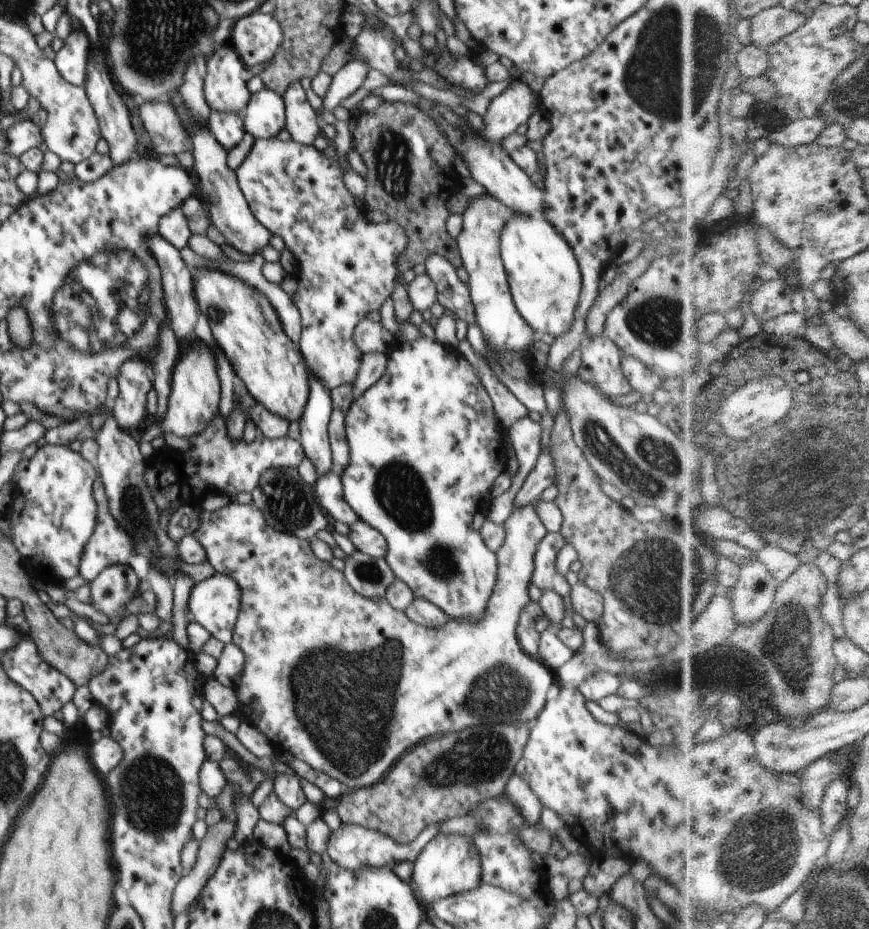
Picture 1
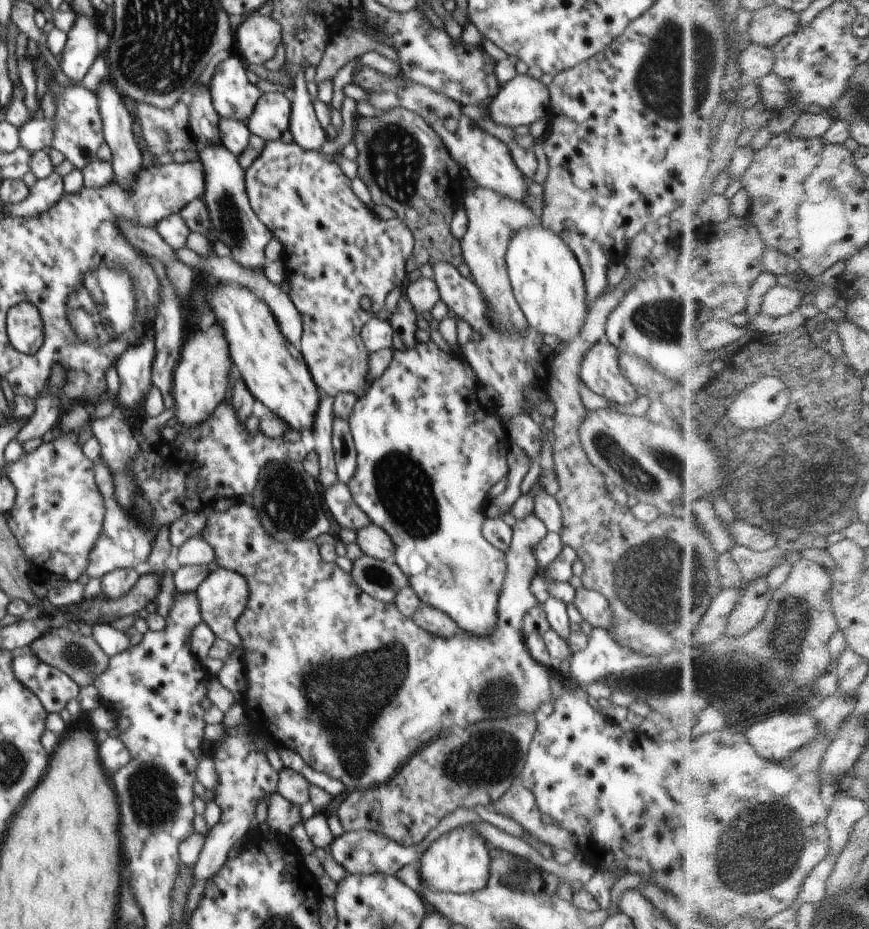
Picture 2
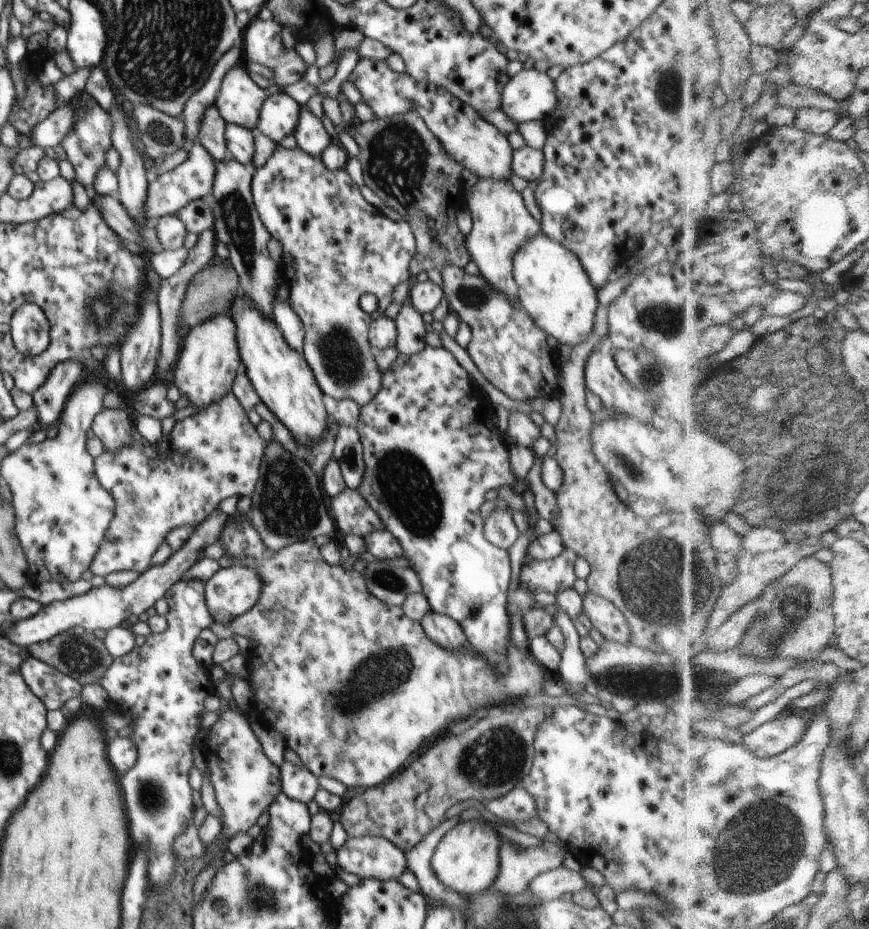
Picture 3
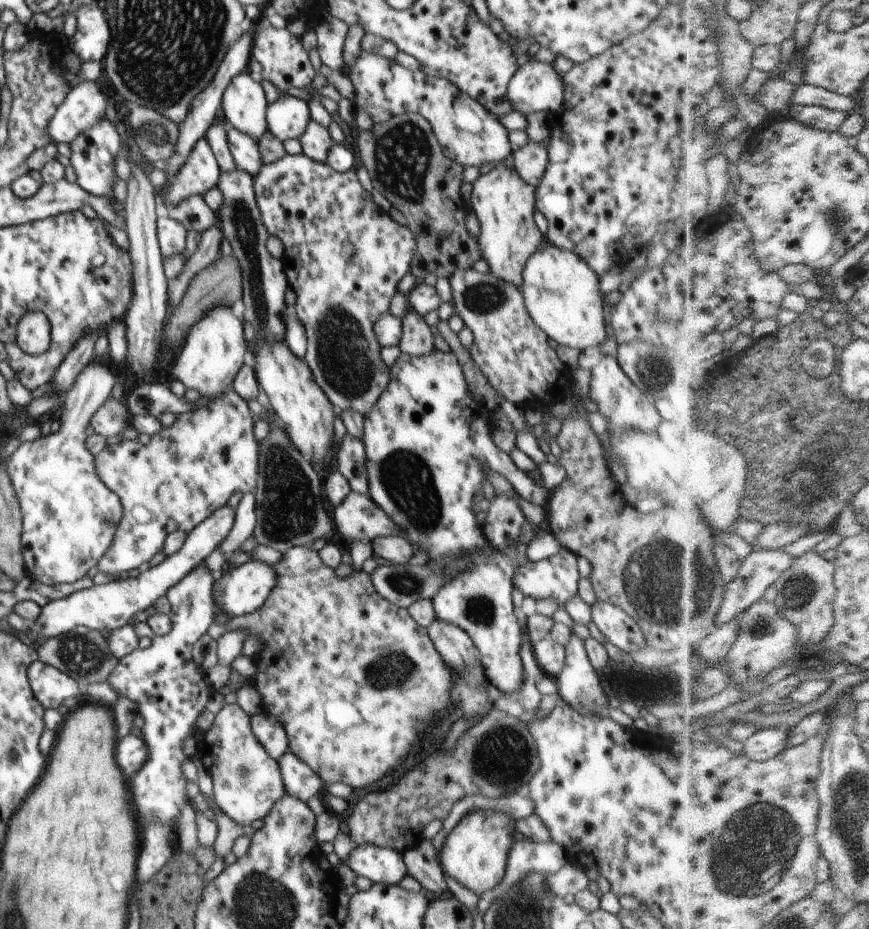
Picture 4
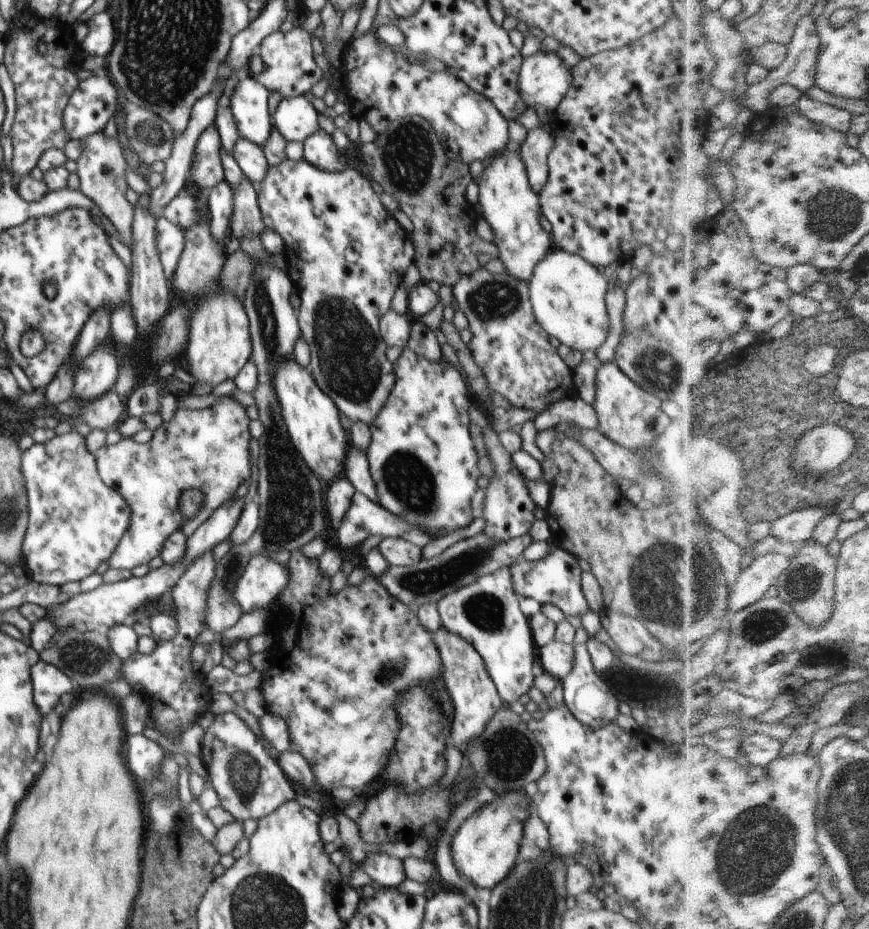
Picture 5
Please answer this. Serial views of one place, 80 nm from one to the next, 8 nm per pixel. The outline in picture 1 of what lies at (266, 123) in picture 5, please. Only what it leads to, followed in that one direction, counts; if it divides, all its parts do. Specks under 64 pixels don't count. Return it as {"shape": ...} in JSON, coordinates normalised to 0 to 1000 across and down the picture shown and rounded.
{"shape":[[[264,47],[251,50],[251,52],[237,62],[238,80],[234,85],[234,96],[237,110],[244,119],[278,123],[289,107],[288,97],[285,97],[283,87],[278,84],[278,78],[281,78],[282,72],[273,56]]]}

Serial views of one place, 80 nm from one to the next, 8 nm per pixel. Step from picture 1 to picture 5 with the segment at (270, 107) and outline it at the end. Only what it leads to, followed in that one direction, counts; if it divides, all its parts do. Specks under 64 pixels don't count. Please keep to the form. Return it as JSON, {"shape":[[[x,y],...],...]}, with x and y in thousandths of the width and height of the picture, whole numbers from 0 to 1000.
{"shape":[[[350,102],[325,105],[312,126],[312,132],[327,151],[348,154],[368,139],[366,121]]]}

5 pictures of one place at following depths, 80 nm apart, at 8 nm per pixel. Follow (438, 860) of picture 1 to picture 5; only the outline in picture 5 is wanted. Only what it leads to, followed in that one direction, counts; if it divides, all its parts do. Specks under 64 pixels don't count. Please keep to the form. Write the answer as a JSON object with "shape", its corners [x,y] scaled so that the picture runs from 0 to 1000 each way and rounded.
{"shape":[[[603,849],[573,854],[570,861],[555,867],[536,881],[519,900],[518,917],[522,932],[551,957],[568,957],[596,928],[596,915],[603,906],[603,887],[610,881],[610,861]]]}

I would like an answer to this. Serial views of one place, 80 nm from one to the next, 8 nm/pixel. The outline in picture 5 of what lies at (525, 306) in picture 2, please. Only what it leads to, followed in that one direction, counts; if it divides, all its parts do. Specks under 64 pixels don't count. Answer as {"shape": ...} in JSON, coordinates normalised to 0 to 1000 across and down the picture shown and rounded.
{"shape":[[[639,266],[614,284],[612,299],[608,301],[608,316],[617,347],[644,370],[669,380],[686,378],[699,364],[702,354],[696,325],[700,310],[700,299],[670,276]]]}

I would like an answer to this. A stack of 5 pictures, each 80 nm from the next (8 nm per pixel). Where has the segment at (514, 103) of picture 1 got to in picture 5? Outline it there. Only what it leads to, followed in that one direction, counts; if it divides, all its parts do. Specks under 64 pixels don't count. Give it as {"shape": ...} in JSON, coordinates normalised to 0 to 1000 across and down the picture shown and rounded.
{"shape":[[[619,55],[602,62],[596,78],[596,99],[605,116],[639,118],[658,90],[658,70],[651,71],[641,56]]]}

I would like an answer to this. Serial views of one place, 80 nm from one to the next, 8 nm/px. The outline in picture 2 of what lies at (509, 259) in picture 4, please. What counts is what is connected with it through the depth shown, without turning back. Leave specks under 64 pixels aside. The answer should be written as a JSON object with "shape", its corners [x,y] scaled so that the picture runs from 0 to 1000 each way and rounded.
{"shape":[[[545,198],[541,205],[536,205],[530,213],[539,234],[537,249],[529,257],[530,268],[536,284],[541,287],[542,299],[549,306],[551,313],[555,313],[556,322],[560,325],[560,340],[566,349],[574,356],[604,356],[609,353],[605,340],[601,336],[596,324],[590,315],[590,310],[585,297],[583,284],[581,281],[583,265],[588,255],[603,244],[614,244],[623,241],[623,236],[617,234],[611,225],[603,219],[590,213],[573,209],[566,203],[560,203]]]}

